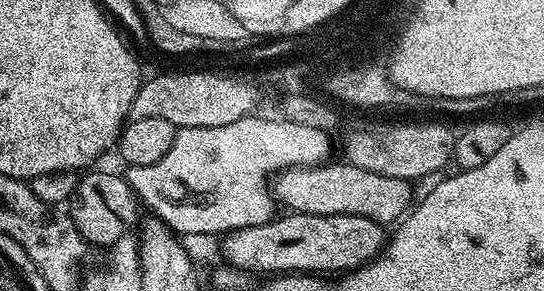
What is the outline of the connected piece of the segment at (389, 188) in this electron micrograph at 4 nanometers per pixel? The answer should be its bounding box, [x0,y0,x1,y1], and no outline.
[273,164,413,226]

